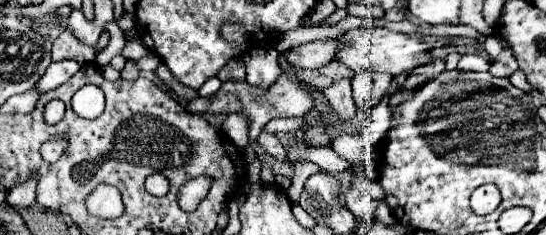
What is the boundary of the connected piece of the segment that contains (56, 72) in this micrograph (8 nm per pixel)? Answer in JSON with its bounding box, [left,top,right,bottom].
[35,59,81,93]

